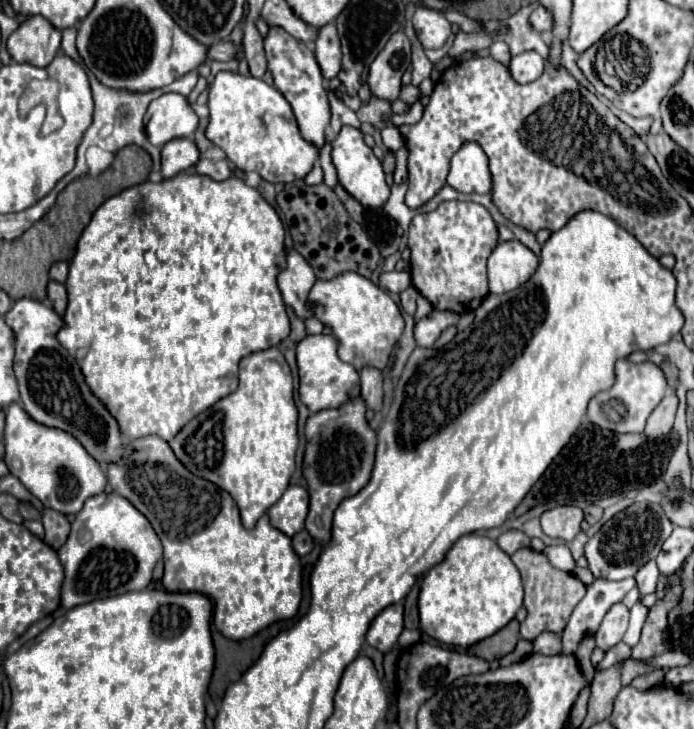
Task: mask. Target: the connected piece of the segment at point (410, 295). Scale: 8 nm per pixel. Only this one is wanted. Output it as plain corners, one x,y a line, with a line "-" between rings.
413,286
407,288
405,292
401,292
401,306
403,306
403,310
405,310
409,316
415,314
415,298
417,298
417,292
415,292

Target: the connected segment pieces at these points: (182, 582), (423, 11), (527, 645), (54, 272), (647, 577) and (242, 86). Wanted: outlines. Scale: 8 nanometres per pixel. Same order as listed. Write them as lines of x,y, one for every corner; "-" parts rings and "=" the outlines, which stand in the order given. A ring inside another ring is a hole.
145,436
133,442
133,456
127,464
113,464
107,468
111,488
125,496
139,512
147,516
153,530
163,542
163,586
169,592
199,592
213,600
215,628
231,640
247,640
271,626
273,622
293,618
301,602
301,562
291,546
291,538
273,528
269,516
263,514
253,530
243,528
239,508
233,498
217,488
213,482
193,476
175,456
165,440
159,436
=
423,6
413,14
413,28
423,48
441,48
451,34
451,22
441,12
=
521,640
517,643
515,649
499,660
500,666
506,667
515,662
519,662
529,656
533,651
531,641
=
55,262
53,266
51,266
51,278
55,280
55,282
65,282
67,280
67,274
69,274
69,266
65,264
65,262
=
651,560
649,564
645,564
635,580
637,580
637,590
639,590
639,596
645,596
645,594
655,594
655,588
657,588
657,578
659,578
659,568
655,564
655,560
=
219,72
209,88
207,106
211,112
209,126
207,126
207,138
215,146
219,146
227,154
227,158
243,172
257,172
267,182
287,184
287,182
303,180
311,172
313,164
319,160
317,146
307,142
299,134
295,114
293,114
289,102
285,100
285,96
275,86
269,86
261,78
241,76
237,72

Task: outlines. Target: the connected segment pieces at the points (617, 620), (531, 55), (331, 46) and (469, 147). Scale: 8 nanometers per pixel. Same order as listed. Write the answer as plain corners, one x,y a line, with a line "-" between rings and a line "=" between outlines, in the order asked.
621,602
615,604
607,612
607,616
603,618
603,622
595,634
597,648
613,648
615,644
619,644
627,630
627,620
629,620
629,610
=
523,52
511,58
509,72
517,84
529,84
541,76
543,66
545,60
537,52
=
327,24
319,30
319,36
315,40
315,58
325,80
335,78
341,70
341,44
337,40
337,28
333,28
333,24
=
467,142
451,158
447,184
457,192
465,192
465,194
491,192
491,174
487,166
487,156
479,144

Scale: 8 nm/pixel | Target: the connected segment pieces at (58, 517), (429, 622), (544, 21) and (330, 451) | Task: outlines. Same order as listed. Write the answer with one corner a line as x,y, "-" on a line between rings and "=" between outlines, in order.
45,508
45,514
43,514
43,524
45,524
45,542
53,548
53,550
59,550
67,536
69,536
69,522
67,518
61,514
61,512
55,512
55,510
49,510
=
461,536
421,582
421,630
447,646
469,648
507,626
523,604
519,570
495,540
487,536
=
537,4
537,8
535,8
535,10
531,12
531,16
529,16
529,24
531,24
537,32
553,30
553,14
551,14
545,6
=
355,398
355,400
351,400
349,404
343,404
337,410
321,410
317,414
311,414
309,420
307,420
305,432
307,432
307,450
305,450
305,460
303,460
303,476
307,478
307,490
309,490
309,496
311,496
305,528
309,530
309,534
315,540
319,540
321,544
327,544
331,540
333,512
337,510
341,500
345,500
347,496
355,496
371,478
377,436
365,420
365,404
363,404
361,398

